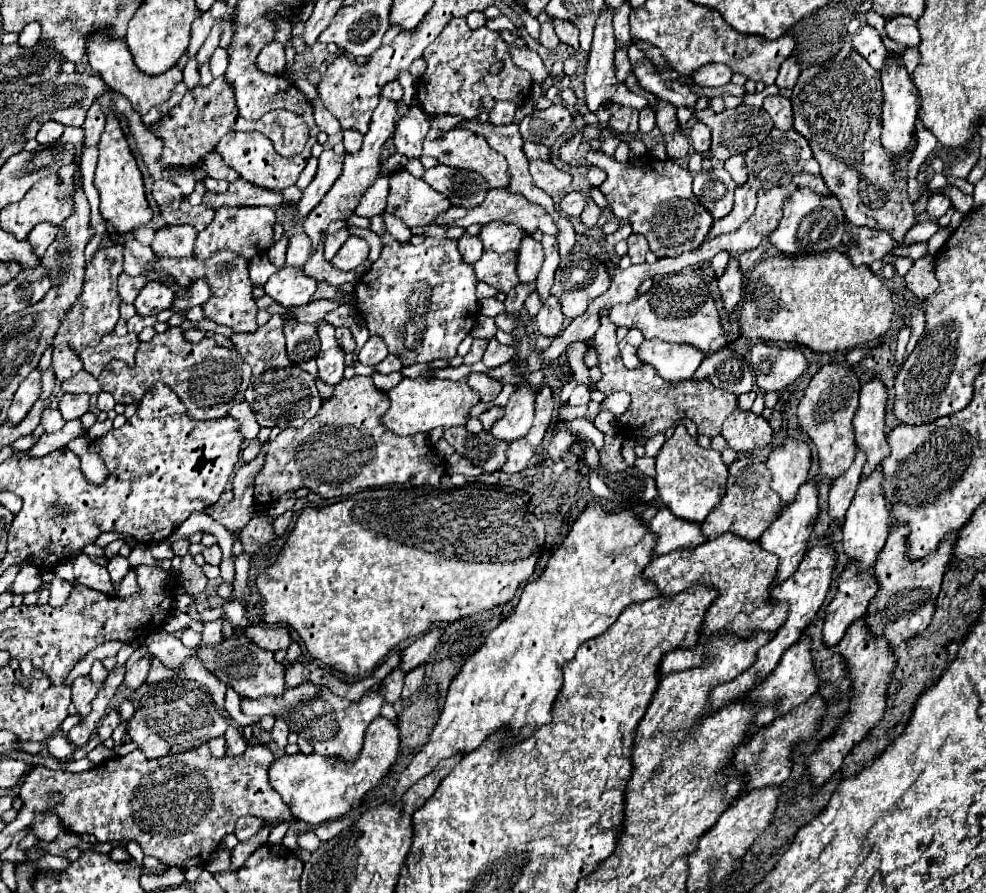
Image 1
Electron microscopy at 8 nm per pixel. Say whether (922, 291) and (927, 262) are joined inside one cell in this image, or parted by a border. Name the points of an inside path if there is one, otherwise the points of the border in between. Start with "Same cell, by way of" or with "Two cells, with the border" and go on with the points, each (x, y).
Same cell, by way of (926, 277)

